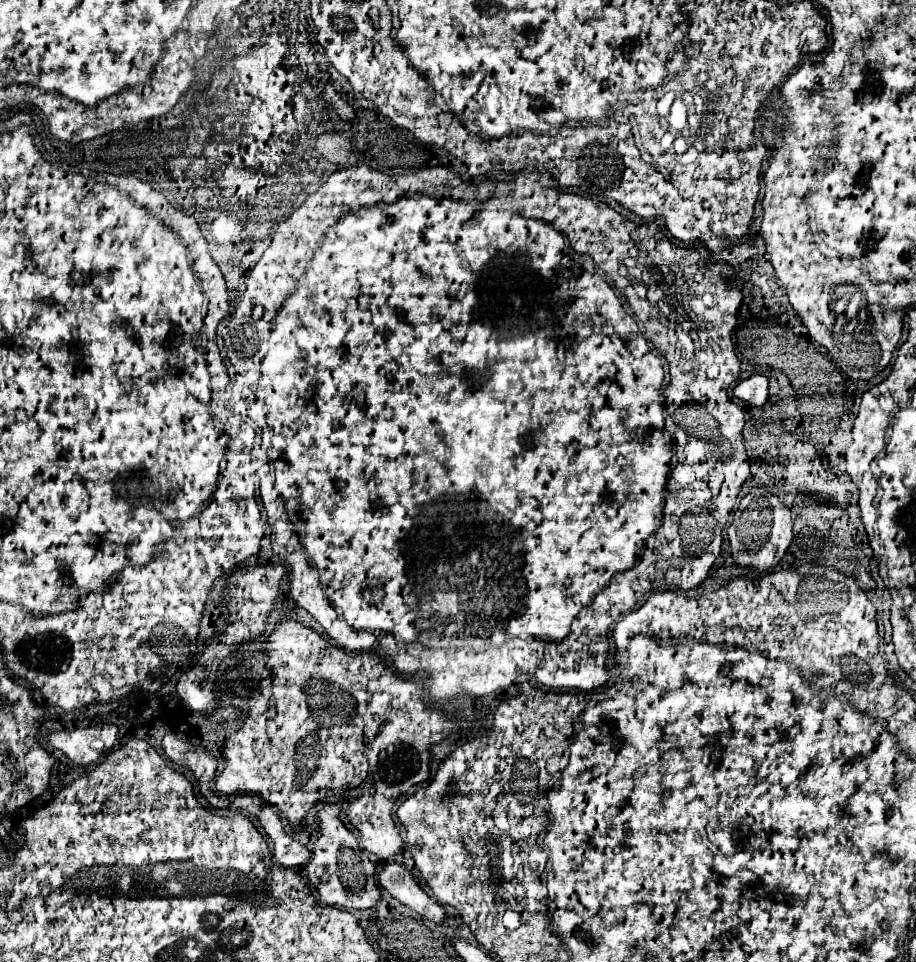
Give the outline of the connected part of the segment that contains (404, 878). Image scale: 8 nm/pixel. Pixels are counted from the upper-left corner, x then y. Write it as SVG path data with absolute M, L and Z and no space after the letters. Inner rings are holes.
M386 862L378 874L378 882L384 890L390 892L392 898L414 908L420 916L438 924L446 920L446 910L416 884L414 876L404 868L404 864Z

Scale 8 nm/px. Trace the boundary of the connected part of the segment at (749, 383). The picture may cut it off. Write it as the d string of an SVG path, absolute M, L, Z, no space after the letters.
M754 374L738 382L734 388L734 398L744 400L752 406L764 406L768 400L768 378L762 374Z

